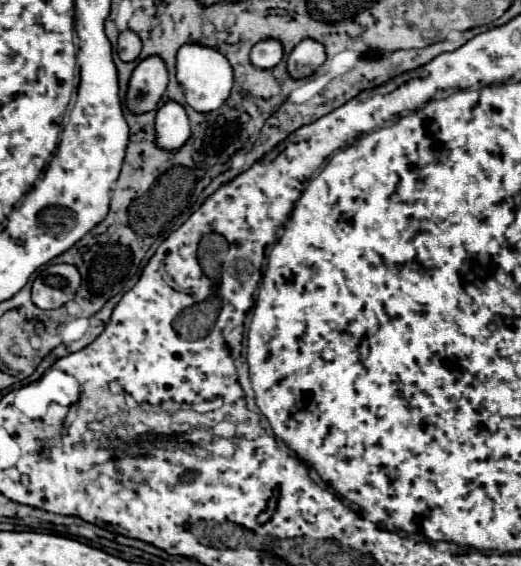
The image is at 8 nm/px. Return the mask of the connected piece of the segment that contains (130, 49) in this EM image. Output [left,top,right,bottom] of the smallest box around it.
[117,29,141,61]

